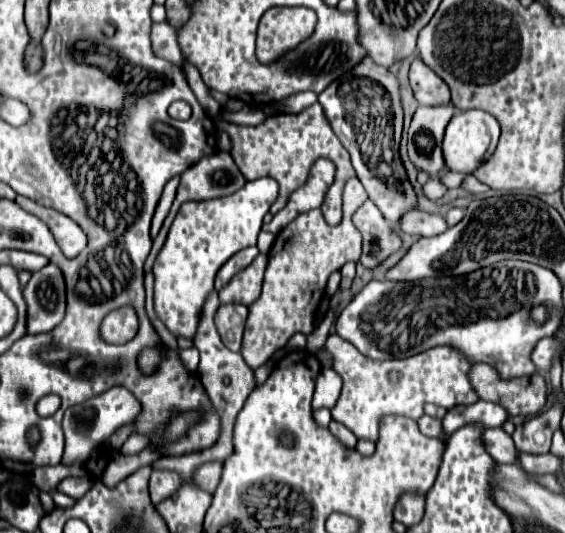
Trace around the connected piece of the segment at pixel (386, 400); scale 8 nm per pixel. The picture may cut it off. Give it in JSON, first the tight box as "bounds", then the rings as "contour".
{"bounds":[314,333,480,443],"contour":[[[332,333],[326,339],[324,347],[314,355],[320,363],[330,357],[332,369],[342,377],[344,385],[338,403],[332,407],[332,419],[346,425],[358,439],[368,439],[376,443],[380,421],[386,415],[404,415],[418,421],[424,415],[426,403],[452,409],[458,405],[472,405],[480,401],[468,377],[474,363],[456,347],[432,347],[408,359],[374,361],[364,357],[352,343]]]}

